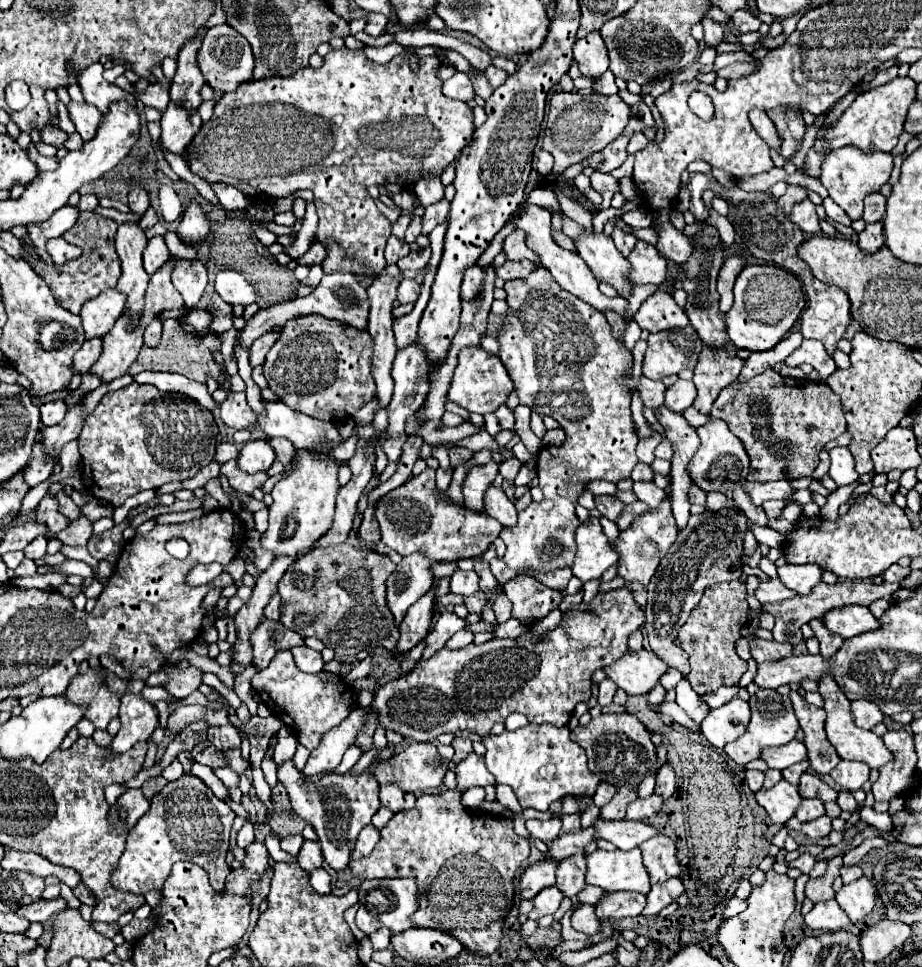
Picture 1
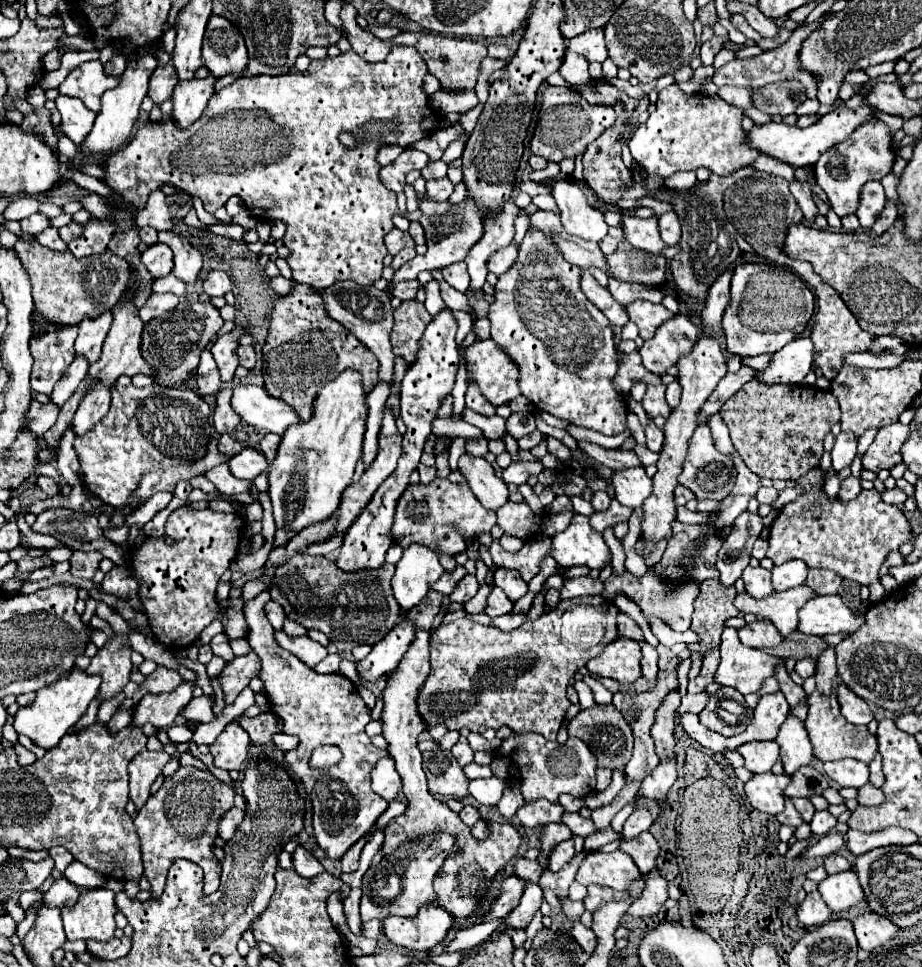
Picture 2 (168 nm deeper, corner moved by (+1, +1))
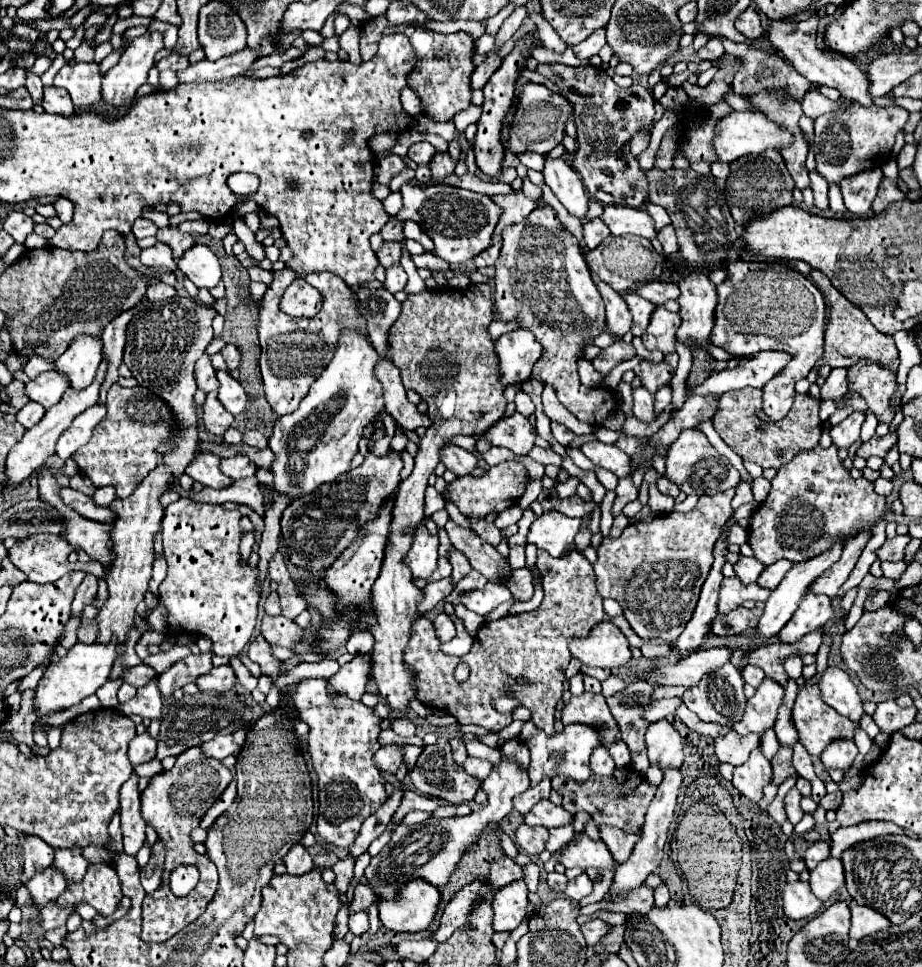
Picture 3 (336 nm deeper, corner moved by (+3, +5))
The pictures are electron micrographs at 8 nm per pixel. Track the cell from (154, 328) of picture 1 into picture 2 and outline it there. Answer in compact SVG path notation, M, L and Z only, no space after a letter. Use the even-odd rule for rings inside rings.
M153 293L147 303L139 309L139 317L143 323L161 317L163 313L167 313L169 309L175 309L175 305L179 303L179 299L173 293Z

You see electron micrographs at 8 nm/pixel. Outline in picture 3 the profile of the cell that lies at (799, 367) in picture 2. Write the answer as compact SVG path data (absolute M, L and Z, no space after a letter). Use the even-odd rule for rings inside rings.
M761 351L753 355L745 365L737 365L735 369L725 369L721 373L711 373L697 389L693 389L691 395L701 397L721 397L723 393L731 389L743 389L743 387L757 387L761 389L775 373L779 373L791 357L781 351Z

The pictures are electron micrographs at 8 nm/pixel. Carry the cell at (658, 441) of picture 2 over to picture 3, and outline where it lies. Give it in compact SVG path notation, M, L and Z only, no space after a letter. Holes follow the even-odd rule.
M643 385L633 389L633 413L641 421L653 421L655 419L653 395Z

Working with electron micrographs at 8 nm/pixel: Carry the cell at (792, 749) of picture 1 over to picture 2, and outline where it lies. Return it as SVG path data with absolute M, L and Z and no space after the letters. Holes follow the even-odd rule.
M761 741L761 743L745 743L739 747L739 753L745 759L745 767L753 773L767 773L779 761L779 745L777 741Z

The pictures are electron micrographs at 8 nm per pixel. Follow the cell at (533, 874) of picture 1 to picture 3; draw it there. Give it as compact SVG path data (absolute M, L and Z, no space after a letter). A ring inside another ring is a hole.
M475 881L471 885L461 887L451 897L451 901L445 905L445 911L441 915L441 921L439 921L439 927L437 927L437 931L433 933L431 939L437 941L437 943L445 943L455 929L467 925L469 923L467 917L473 911L475 901L479 899L479 895L487 895L489 891L493 891L493 889L487 883L481 883L481 881Z

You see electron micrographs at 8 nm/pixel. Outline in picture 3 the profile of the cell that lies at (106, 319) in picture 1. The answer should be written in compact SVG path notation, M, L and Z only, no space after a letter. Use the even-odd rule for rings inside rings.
M79 335L69 345L69 349L55 361L55 371L67 377L71 389L85 389L93 383L93 377L101 363L101 347L101 339Z

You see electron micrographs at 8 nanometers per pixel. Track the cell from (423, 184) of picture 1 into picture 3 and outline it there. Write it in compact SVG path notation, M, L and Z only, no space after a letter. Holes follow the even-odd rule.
M415 143L415 145L411 145L409 147L409 157L417 163L417 165L427 165L427 163L431 163L431 157L433 157L433 153L435 153L435 147L433 145L429 145L429 143Z

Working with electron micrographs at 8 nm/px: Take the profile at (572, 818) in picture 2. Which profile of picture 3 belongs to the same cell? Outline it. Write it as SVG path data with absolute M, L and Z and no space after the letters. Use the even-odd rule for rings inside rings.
M549 799L539 801L529 813L523 815L523 823L529 827L561 827L569 825L573 815L567 813L563 807L553 805Z

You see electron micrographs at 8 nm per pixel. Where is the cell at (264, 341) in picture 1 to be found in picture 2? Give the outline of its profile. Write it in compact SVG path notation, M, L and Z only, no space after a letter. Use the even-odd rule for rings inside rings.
M253 345L239 347L239 363L245 369L253 369L255 367L255 349L253 349Z

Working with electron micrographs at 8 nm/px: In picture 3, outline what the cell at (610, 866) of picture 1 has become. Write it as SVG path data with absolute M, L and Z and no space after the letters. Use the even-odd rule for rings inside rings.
M575 819L573 827L575 827L575 835L571 845L567 845L561 855L559 855L559 863L565 867L595 867L595 869L613 869L615 861L607 849L607 845L603 841L593 841L589 839L589 835L583 831L583 823L585 819Z

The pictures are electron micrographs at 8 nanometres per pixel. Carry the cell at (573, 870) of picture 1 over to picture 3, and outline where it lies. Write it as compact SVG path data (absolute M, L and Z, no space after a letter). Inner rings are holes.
M563 825L563 827L555 827L549 829L549 839L545 843L545 849L549 853L557 853L557 849L563 849L573 837L573 825Z

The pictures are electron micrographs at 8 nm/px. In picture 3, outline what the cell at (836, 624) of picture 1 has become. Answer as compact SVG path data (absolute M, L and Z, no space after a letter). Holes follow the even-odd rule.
M807 593L801 599L801 605L797 607L797 611L789 619L789 623L781 629L779 639L783 643L797 643L803 635L807 635L813 629L817 629L817 627L825 625L827 621L831 621L833 615L835 615L835 611L831 607L829 597Z

